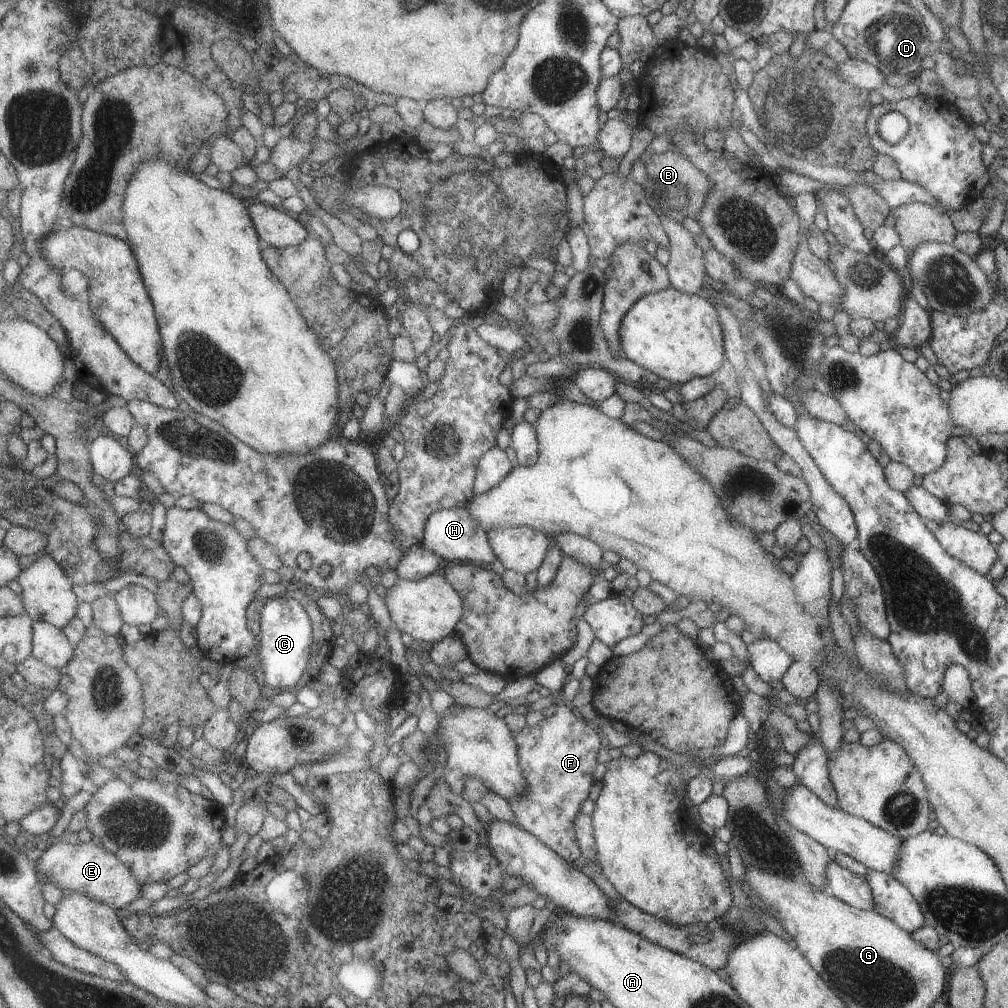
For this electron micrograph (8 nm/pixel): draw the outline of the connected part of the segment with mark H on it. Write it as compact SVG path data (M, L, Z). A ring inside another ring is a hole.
M451 507L432 512L424 524L421 544L439 558L457 563L469 562L488 567L495 559L482 526L469 514L467 507Z

